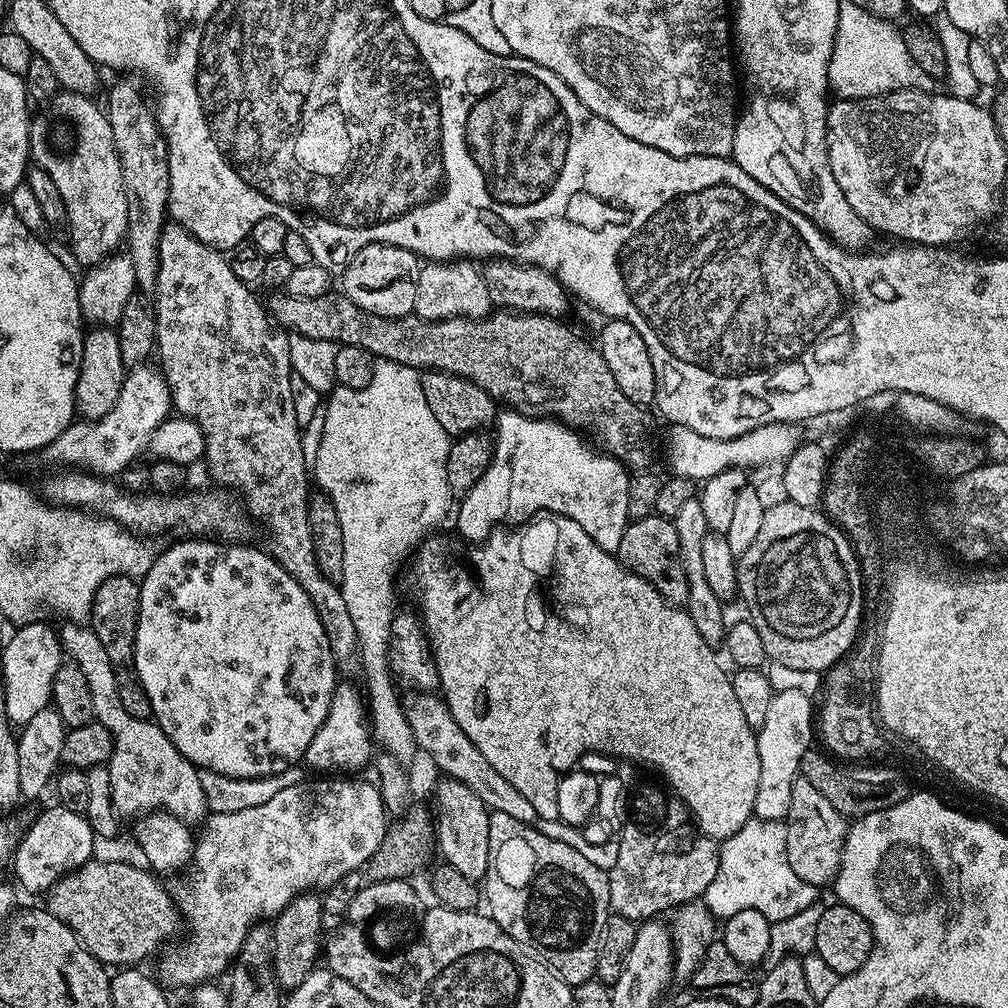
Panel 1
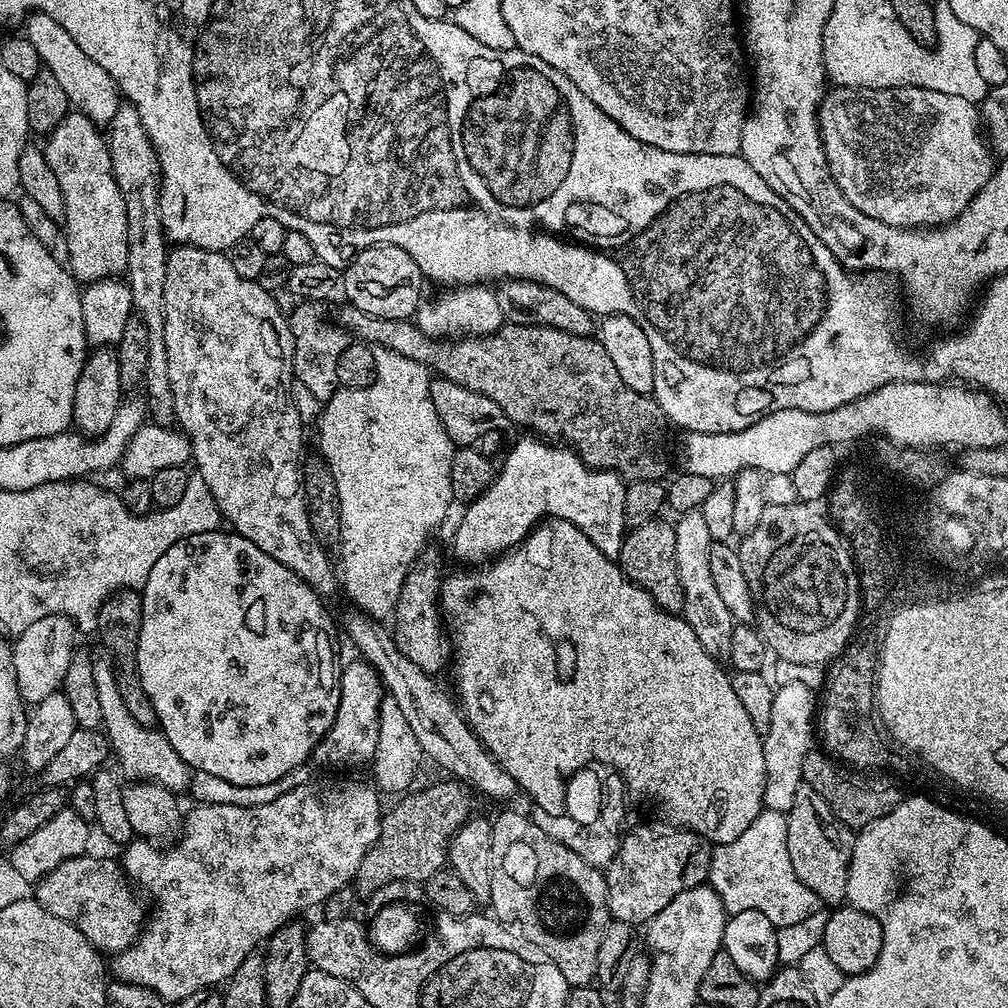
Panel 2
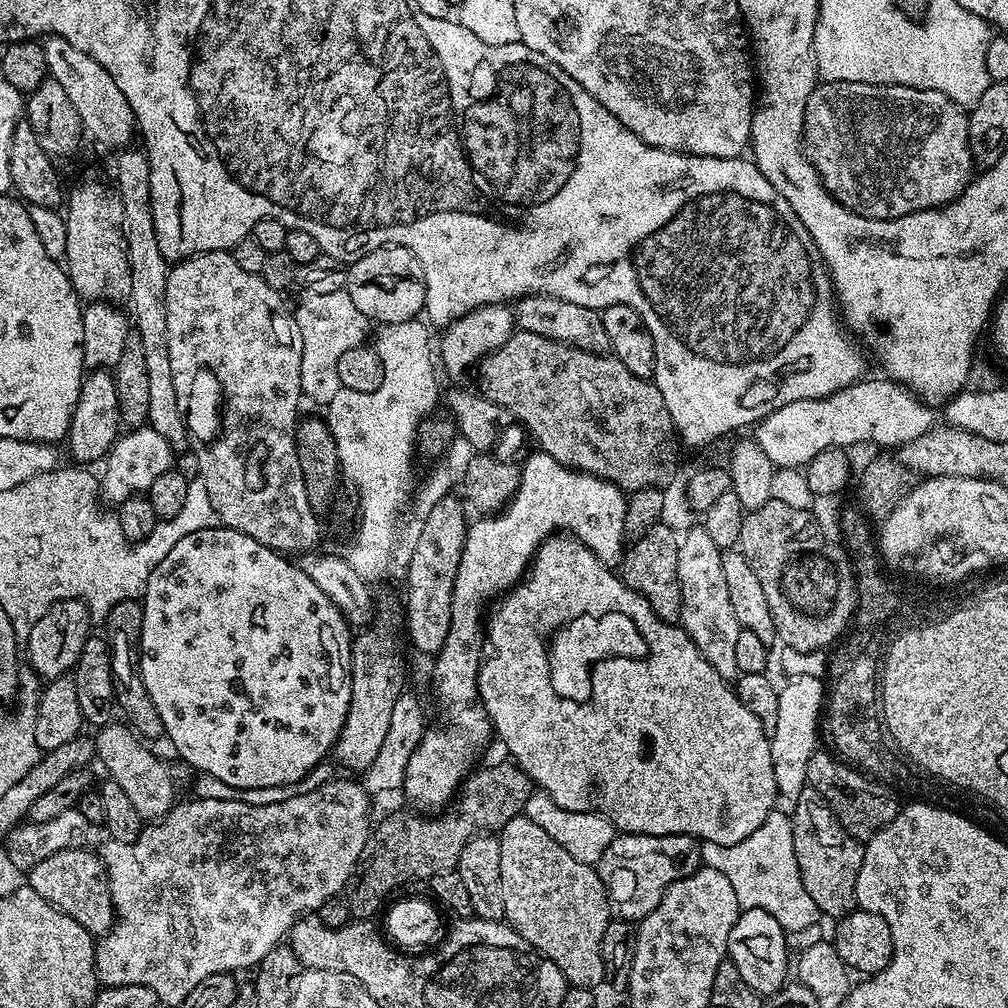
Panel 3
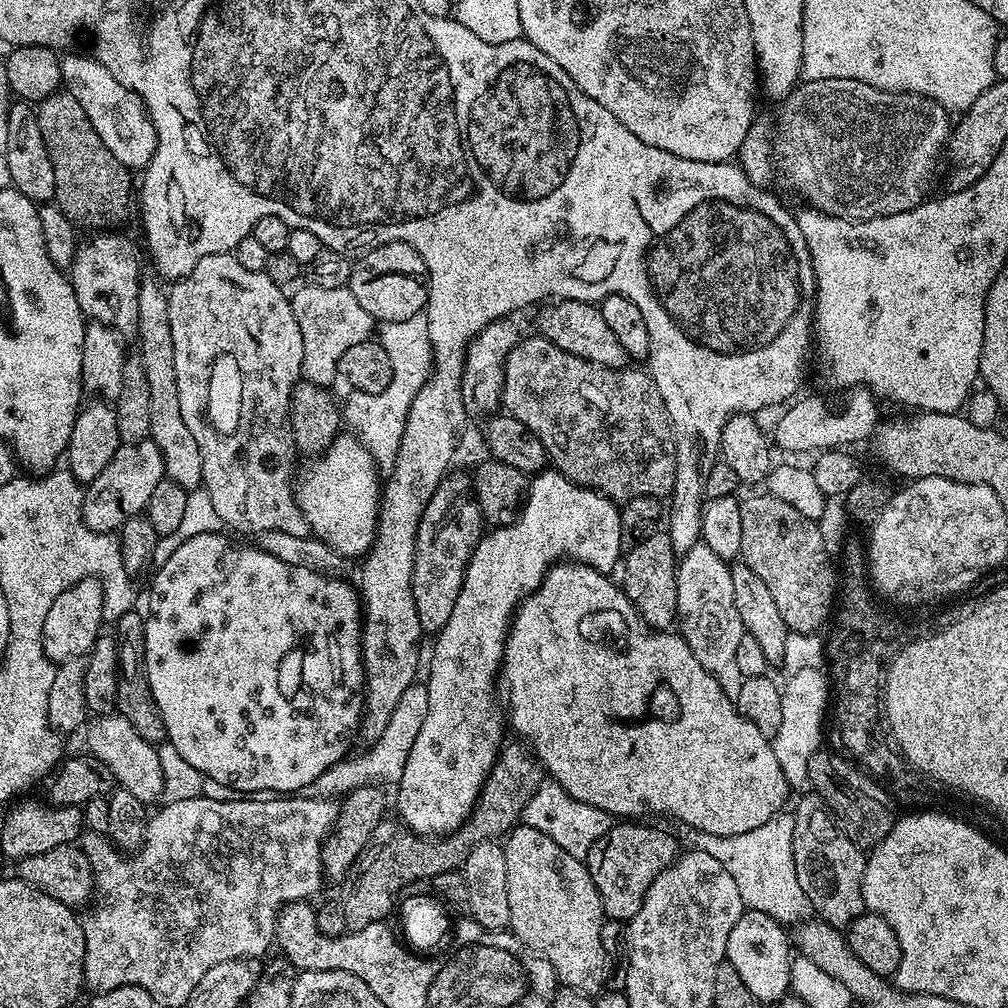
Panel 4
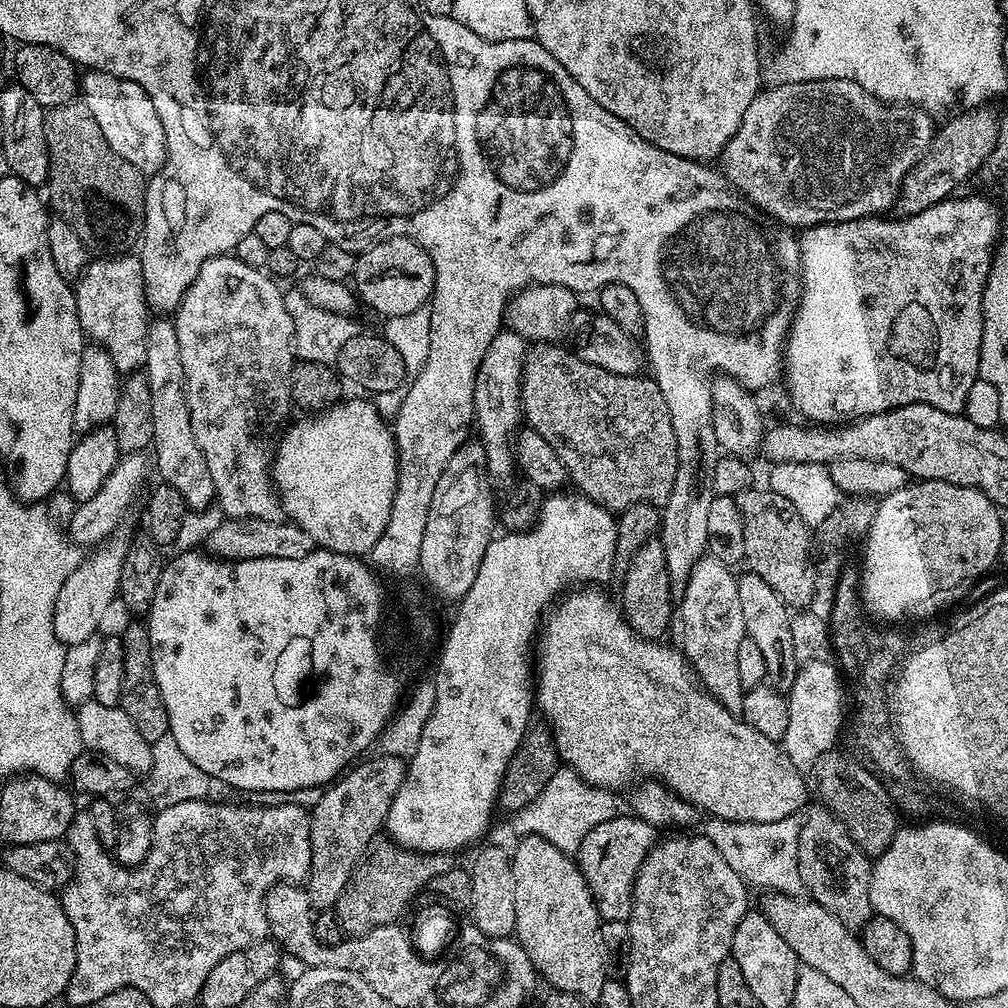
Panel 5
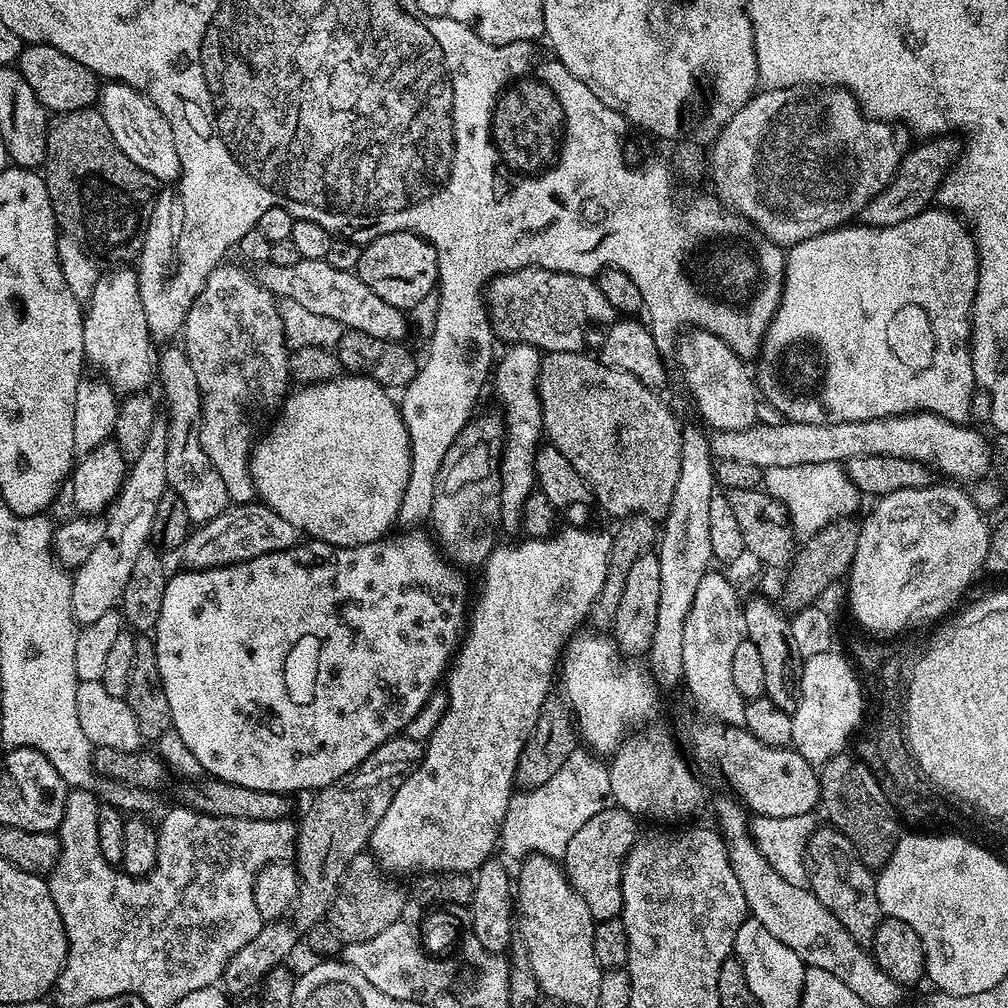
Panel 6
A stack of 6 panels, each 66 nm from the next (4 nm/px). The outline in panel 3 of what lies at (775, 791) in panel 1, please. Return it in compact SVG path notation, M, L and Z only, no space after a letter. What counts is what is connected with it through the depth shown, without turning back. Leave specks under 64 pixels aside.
M802 674L801 676L789 676L783 681L783 686L779 689L778 698L778 726L775 727L774 734L770 737L772 742L772 761L774 762L774 782L776 783L776 791L781 797L784 796L788 802L794 802L798 798L798 794L802 794L802 790L808 784L806 778L806 770L810 758L818 750L816 744L816 734L818 738L818 729L821 727L822 709L826 704L826 684L819 676L811 676L810 674Z

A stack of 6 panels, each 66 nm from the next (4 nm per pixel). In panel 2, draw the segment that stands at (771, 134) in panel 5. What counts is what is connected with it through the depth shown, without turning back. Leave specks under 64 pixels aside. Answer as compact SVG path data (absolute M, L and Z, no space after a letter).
M836 86L825 91L824 97L820 100L820 109L816 112L816 123L820 125L820 140L824 143L826 162L838 190L846 194L850 206L858 206L862 214L870 218L878 218L878 222L886 222L886 226L935 228L949 224L951 220L962 214L962 210L966 210L966 206L970 206L978 190L986 186L986 182L994 171L994 153L982 135L982 121L977 105L966 102L966 98L958 98L954 94L942 94L938 90L925 88L841 88Z

